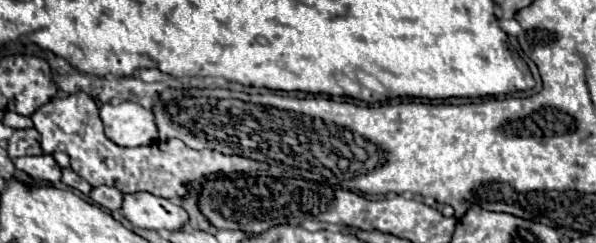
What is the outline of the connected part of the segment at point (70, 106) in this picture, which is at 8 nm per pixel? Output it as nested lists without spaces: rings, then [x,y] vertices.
[[[73,93],[65,97],[57,97],[57,101],[49,101],[49,105],[43,105],[31,115],[35,129],[41,135],[41,149],[45,153],[65,153],[69,155],[69,167],[83,177],[91,187],[97,185],[109,185],[117,187],[121,193],[137,193],[137,191],[149,191],[159,197],[173,197],[181,199],[187,193],[185,181],[203,181],[205,177],[223,173],[231,175],[235,171],[243,173],[259,173],[263,167],[257,161],[249,161],[245,157],[225,157],[223,153],[211,151],[211,149],[189,149],[179,139],[161,141],[147,147],[119,147],[113,141],[109,141],[103,133],[101,119],[99,119],[99,107],[87,93]]]

